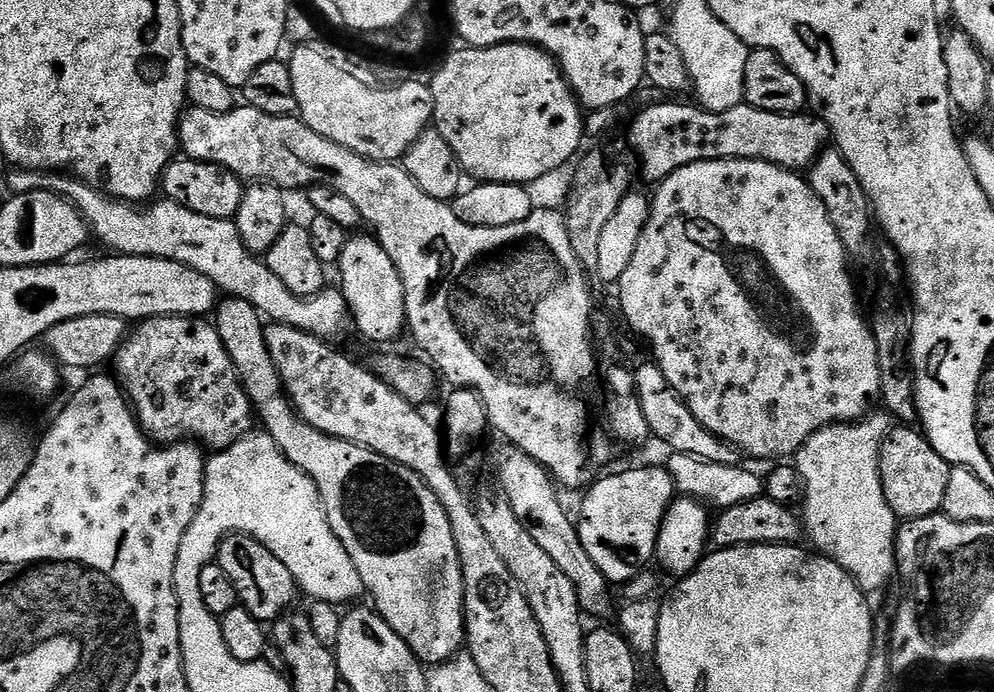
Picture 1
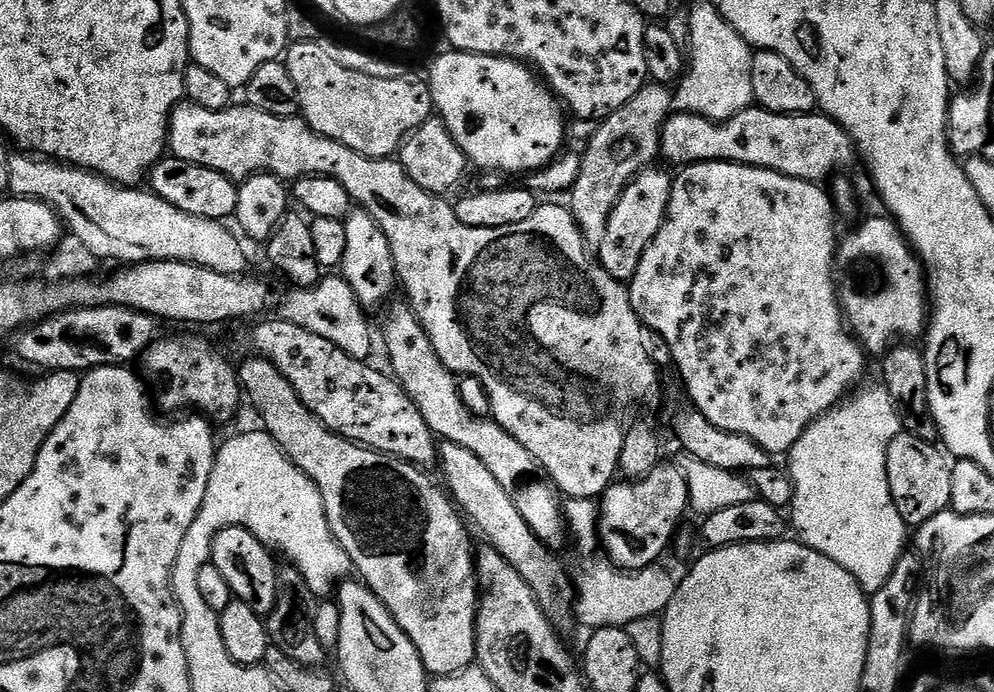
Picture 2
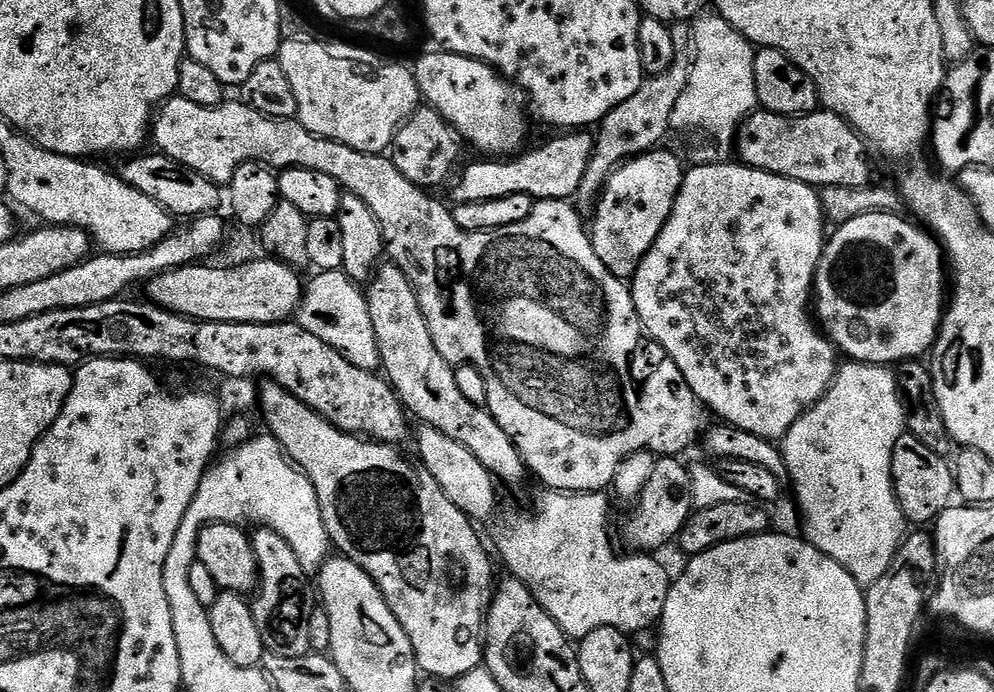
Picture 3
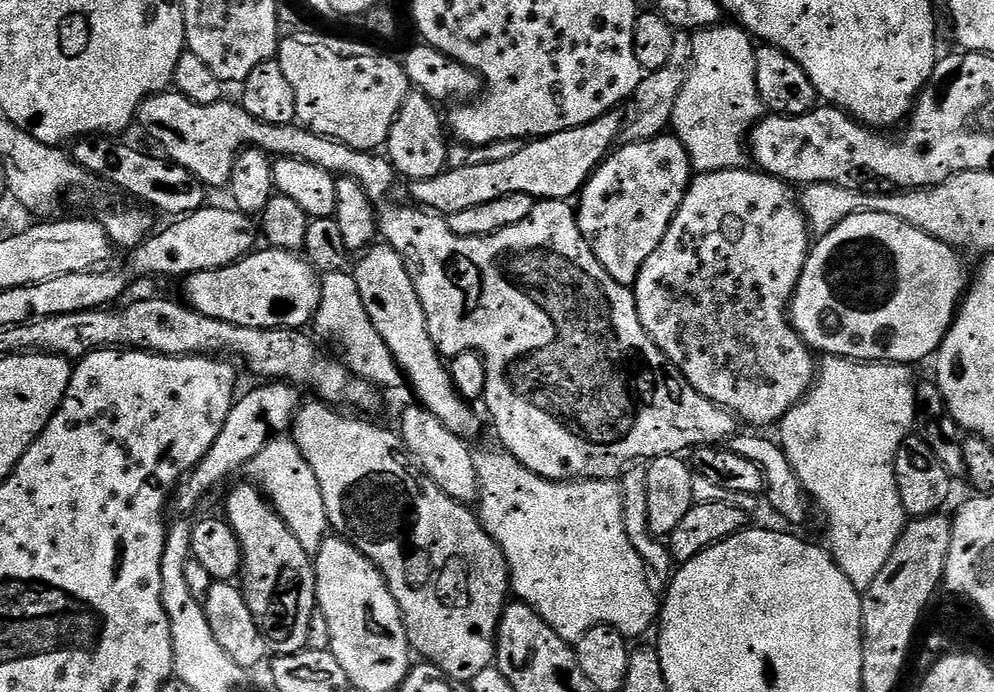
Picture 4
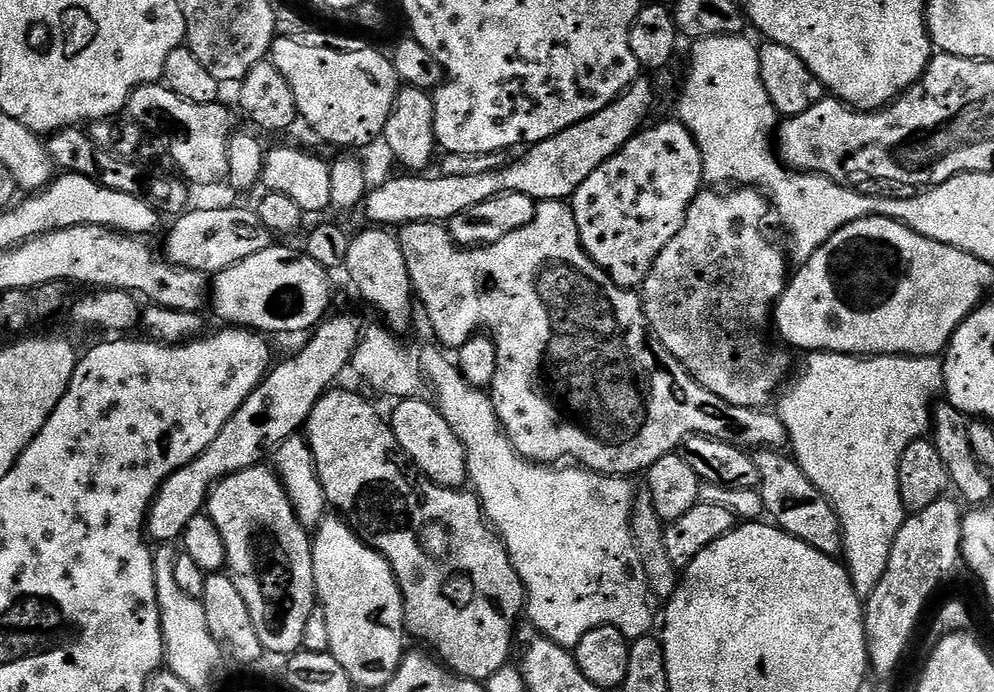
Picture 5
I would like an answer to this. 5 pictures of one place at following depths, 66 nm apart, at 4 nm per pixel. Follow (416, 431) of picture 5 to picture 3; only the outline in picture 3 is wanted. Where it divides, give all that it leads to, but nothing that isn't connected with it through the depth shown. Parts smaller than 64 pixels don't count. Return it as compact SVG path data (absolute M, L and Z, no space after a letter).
M420 424L417 429L414 440L416 436L419 463L432 475L434 482L438 482L442 494L446 494L446 498L450 498L450 502L454 502L454 506L458 506L458 510L462 510L473 521L490 519L496 512L498 489L492 473L486 470L486 466L482 466L482 462L478 462L478 458L474 458L474 454L470 454L470 450L466 450L466 446L458 446L454 438L446 438L442 430L434 430L434 426L429 424Z

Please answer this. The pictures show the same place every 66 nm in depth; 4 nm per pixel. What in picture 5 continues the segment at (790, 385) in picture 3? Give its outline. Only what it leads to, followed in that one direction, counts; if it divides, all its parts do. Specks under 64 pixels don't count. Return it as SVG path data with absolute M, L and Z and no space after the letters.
M736 186L731 190L708 191L712 192L707 192L707 190L697 192L691 206L688 207L686 222L682 222L682 230L678 230L678 234L674 234L674 238L670 238L670 242L662 250L662 254L658 254L658 258L652 264L650 274L644 279L642 285L644 316L648 320L648 327L655 343L663 351L670 353L695 378L698 384L701 384L706 390L710 390L710 394L718 394L718 398L722 398L722 402L730 402L730 406L767 409L771 405L768 403L772 399L772 403L777 399L782 385L789 379L788 367L792 364L791 358L787 356L789 353L783 347L780 347L781 349L775 348L768 341L767 336L768 328L770 332L770 321L773 319L776 304L790 279L790 268L788 272L789 261L786 259L785 249L783 252L778 245L771 244L764 237L763 230L760 229L760 223L763 222L764 215L770 212L770 204L763 191L752 186Z

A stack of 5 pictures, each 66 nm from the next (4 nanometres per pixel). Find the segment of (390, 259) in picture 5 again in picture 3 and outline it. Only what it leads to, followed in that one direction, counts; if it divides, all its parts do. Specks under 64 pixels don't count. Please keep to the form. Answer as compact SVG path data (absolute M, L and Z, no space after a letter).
M384 262L377 267L368 286L366 295L378 342L380 368L405 409L413 417L416 415L420 424L434 426L434 430L442 430L446 438L454 438L458 446L466 446L503 487L504 484L508 488L522 487L530 480L522 454L518 454L514 442L510 442L510 434L498 426L487 407L470 402L470 398L458 390L456 368L438 354L438 346L434 346L434 338L430 338L426 318L406 274L395 264Z

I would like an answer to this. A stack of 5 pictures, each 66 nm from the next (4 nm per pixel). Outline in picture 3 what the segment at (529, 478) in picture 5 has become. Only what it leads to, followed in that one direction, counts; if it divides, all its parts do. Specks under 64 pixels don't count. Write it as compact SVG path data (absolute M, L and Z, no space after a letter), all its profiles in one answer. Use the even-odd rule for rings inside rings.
M343 270L316 272L313 280L303 285L298 309L298 323L306 330L332 346L360 370L376 372L380 368L378 342L374 322L370 318L367 295L361 285L351 280ZM551 490L543 493L545 496L536 504L536 516L512 516L508 520L508 524L504 524L496 532L496 540L500 544L504 544L500 548L500 556L504 559L504 564L509 568L511 575L517 580L521 580L530 590L530 594L534 594L534 598L542 606L542 610L546 610L546 614L550 614L550 618L554 618L554 622L558 622L558 626L568 636L569 640L579 642L582 638L586 638L586 634L590 634L590 630L598 630L602 626L610 626L617 628L629 634L635 632L644 632L648 627L659 625L660 616L664 613L666 606L666 598L668 597L668 589L670 587L670 575L662 565L648 554L624 554L628 556L619 556L616 548L612 545L612 536L608 533L608 500L604 492L554 492Z

